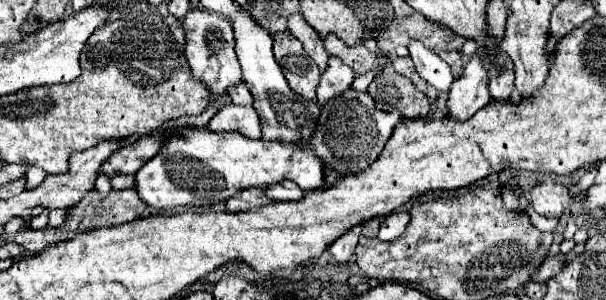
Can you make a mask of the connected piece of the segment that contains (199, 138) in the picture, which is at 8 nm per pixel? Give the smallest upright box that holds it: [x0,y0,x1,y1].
[136,89,402,209]

